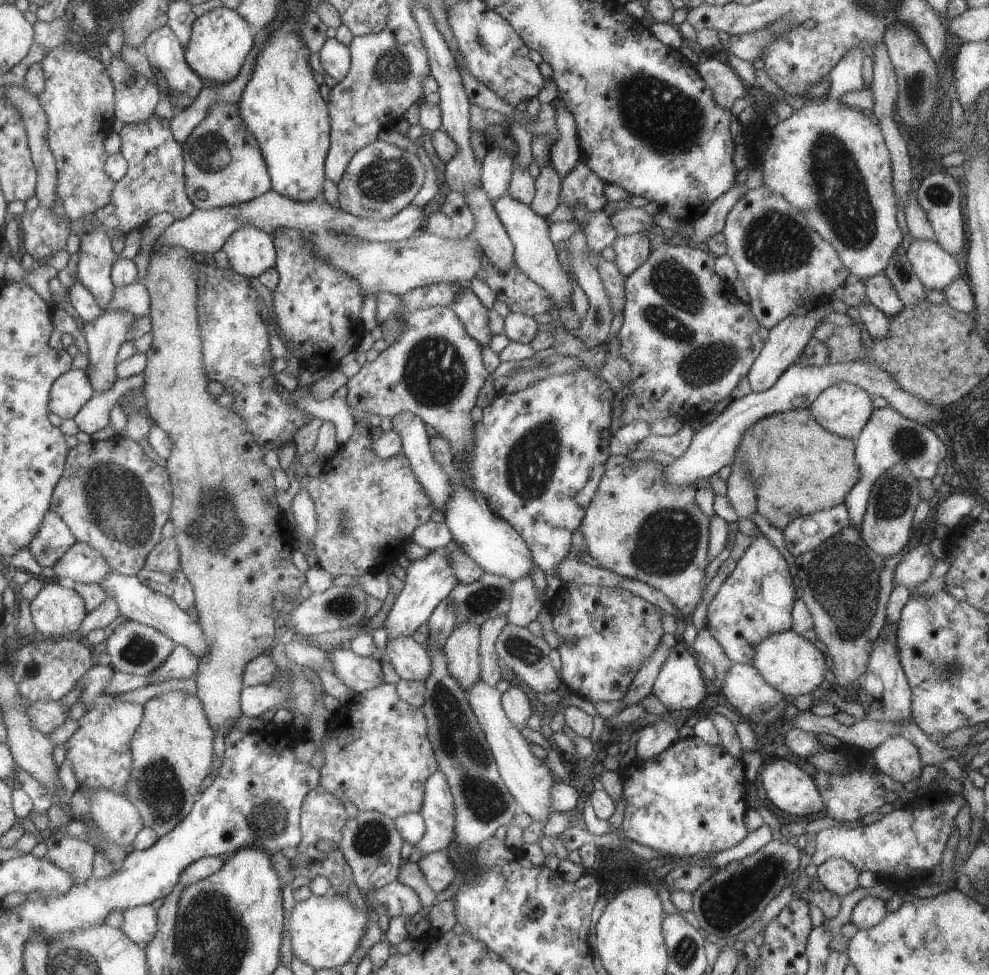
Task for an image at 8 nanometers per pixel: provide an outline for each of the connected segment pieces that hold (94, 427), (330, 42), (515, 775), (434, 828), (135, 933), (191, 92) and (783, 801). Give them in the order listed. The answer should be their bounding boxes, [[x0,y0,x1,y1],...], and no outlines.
[[74,373,145,435],[319,38,351,82],[467,679,556,825],[414,772,455,853],[120,903,158,945],[143,24,205,112],[760,758,825,820]]

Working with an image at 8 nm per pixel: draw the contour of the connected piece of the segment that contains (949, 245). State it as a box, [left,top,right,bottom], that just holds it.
[915,173,966,256]

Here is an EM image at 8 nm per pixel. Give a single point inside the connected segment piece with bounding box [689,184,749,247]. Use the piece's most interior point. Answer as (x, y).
(712, 221)

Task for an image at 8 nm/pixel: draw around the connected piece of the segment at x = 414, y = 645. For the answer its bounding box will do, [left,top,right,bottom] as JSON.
[387,635,432,681]

